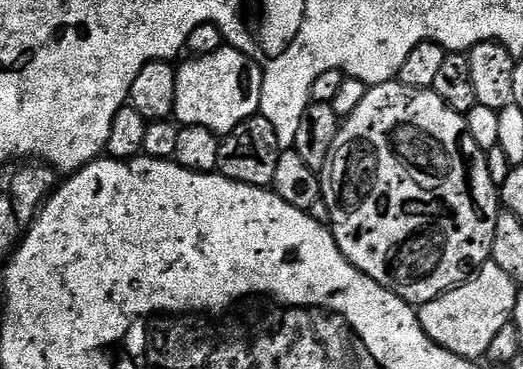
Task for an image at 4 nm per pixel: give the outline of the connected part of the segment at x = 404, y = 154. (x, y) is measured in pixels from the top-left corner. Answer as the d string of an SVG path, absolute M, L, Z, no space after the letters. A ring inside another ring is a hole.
M399 82L374 84L367 89L357 109L342 120L338 134L334 138L332 159L326 172L326 191L322 196L323 203L328 203L328 216L332 236L342 250L345 258L362 274L374 278L389 293L402 298L405 304L419 306L438 298L451 288L469 279L483 264L489 263L494 242L494 226L498 226L498 214L502 210L498 186L490 178L490 166L486 153L470 138L470 130L465 113L456 112L431 88L411 88Z

